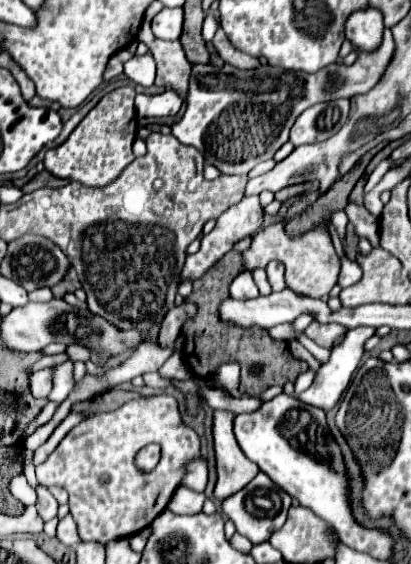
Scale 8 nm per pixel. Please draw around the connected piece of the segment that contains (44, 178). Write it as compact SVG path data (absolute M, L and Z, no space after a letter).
M43 170L43 172L39 172L29 184L25 184L23 186L23 192L33 192L33 190L37 190L37 188L41 188L41 186L51 186L51 188L57 188L57 186L63 186L63 184L67 184L70 180L63 180L63 178L55 178L51 172L47 172L47 170Z

